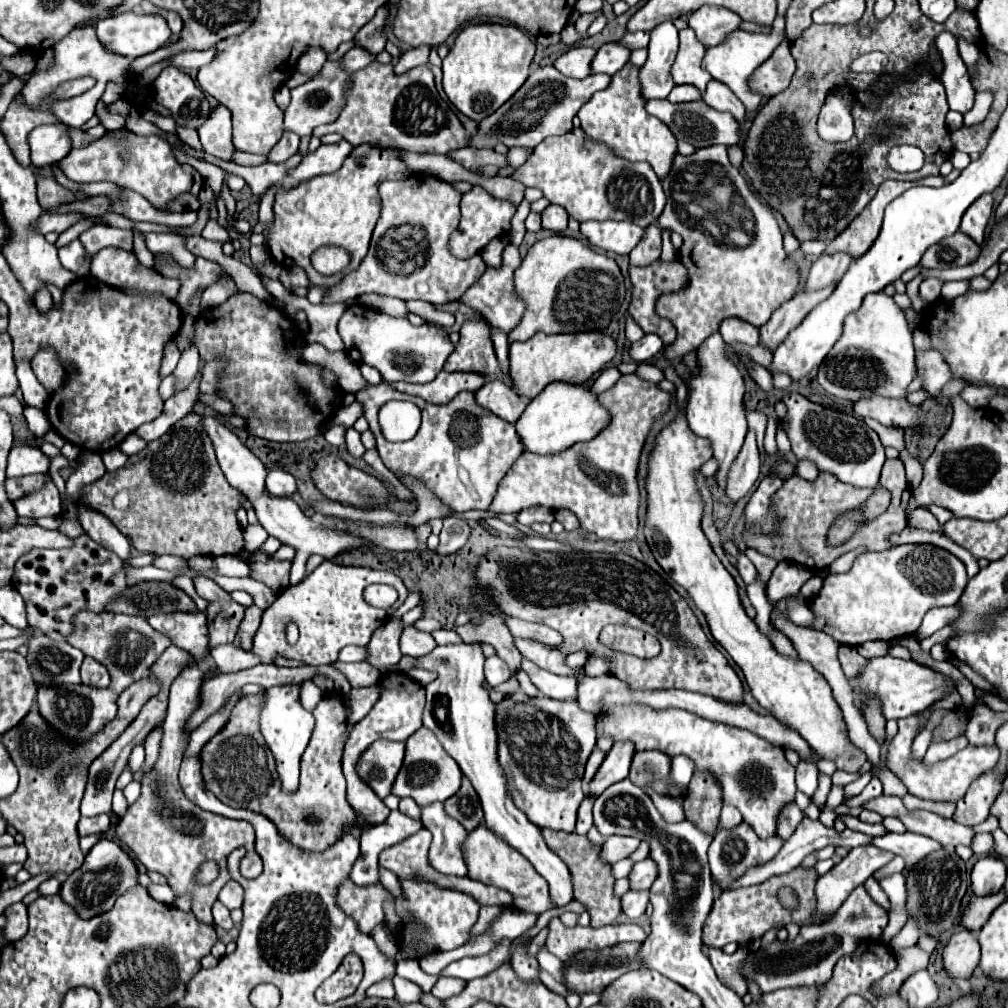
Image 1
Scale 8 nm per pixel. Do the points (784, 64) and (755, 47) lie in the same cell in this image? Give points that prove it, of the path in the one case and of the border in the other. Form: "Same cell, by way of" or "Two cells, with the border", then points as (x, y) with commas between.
Two cells, with the border (764, 101), (761, 95), (752, 91), (752, 88), (748, 85), (748, 79), (764, 61), (767, 61), (772, 56), (776, 47), (786, 39)

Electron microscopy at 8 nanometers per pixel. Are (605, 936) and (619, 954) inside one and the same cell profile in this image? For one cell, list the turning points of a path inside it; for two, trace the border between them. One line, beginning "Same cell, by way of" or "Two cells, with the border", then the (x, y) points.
Two cells, with the border (563, 962), (569, 961), (576, 953), (586, 949), (604, 949), (604, 947), (613, 947), (623, 942), (637, 941), (643, 943)

